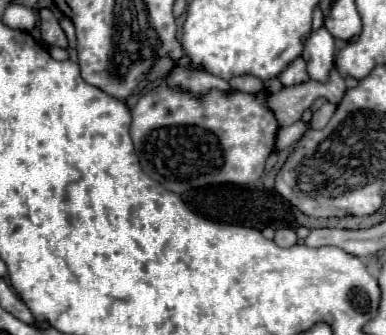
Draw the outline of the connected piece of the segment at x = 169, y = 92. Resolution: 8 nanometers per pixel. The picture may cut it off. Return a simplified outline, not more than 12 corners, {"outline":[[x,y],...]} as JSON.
{"outline":[[159,85],[131,111],[143,171],[173,193],[259,181],[269,93]]}

